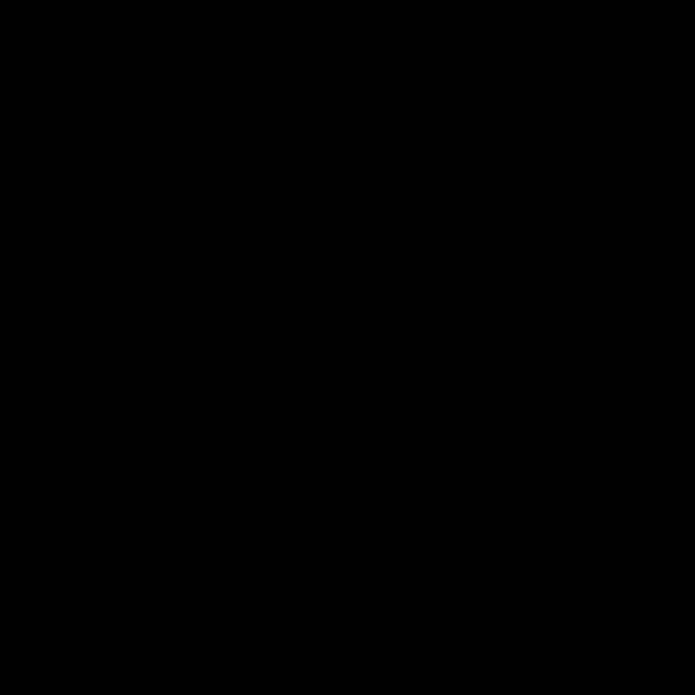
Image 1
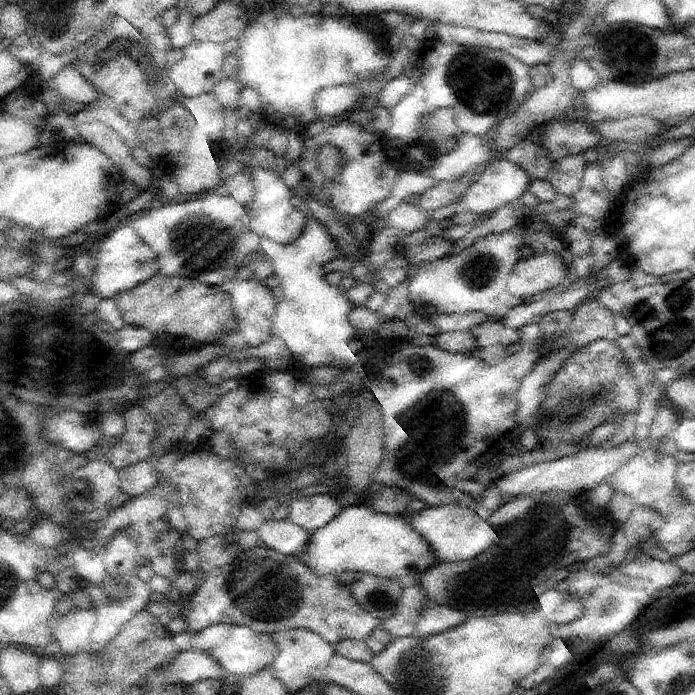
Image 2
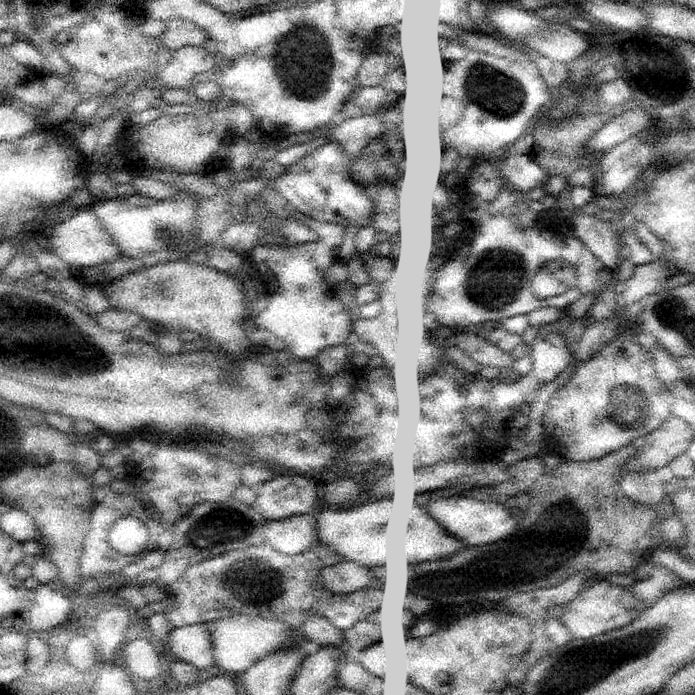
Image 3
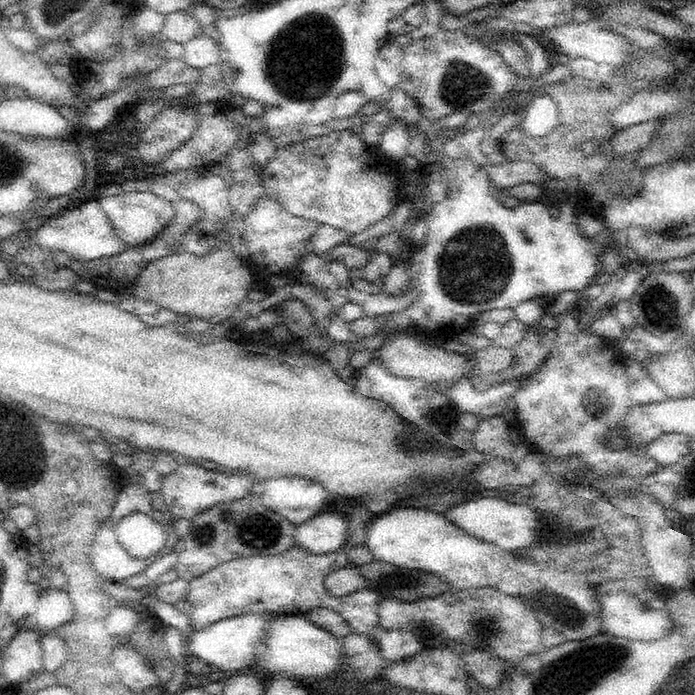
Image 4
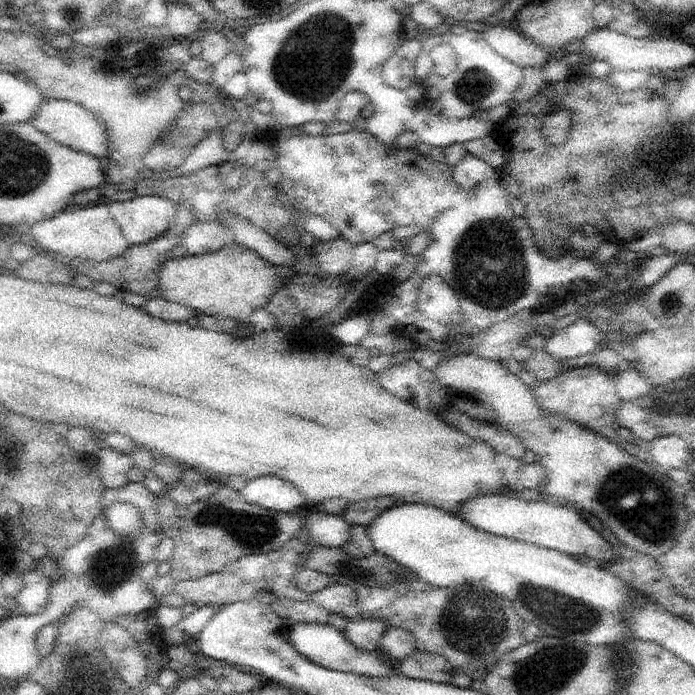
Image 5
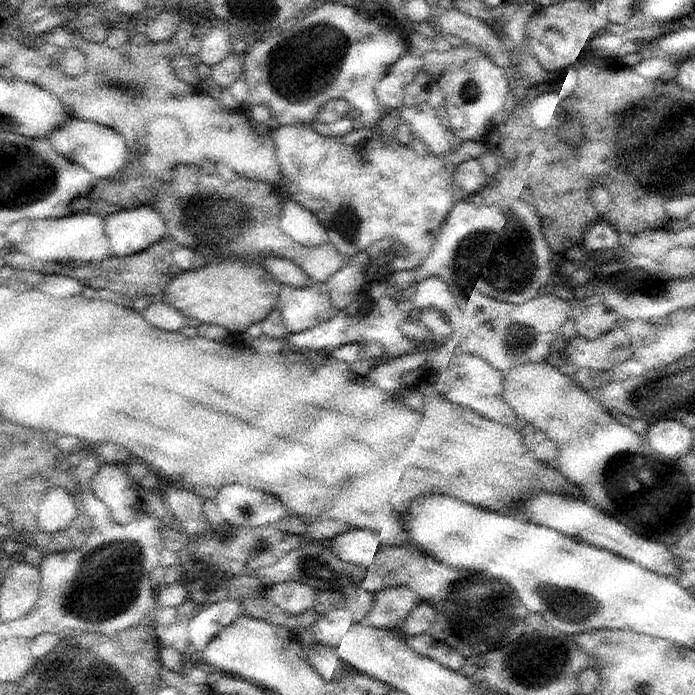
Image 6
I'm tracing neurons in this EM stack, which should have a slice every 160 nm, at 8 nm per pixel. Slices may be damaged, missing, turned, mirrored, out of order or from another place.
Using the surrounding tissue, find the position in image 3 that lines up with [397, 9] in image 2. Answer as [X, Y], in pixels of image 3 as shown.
[387, 19]

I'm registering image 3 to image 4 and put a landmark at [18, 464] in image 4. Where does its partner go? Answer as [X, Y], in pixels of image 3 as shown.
[0, 460]

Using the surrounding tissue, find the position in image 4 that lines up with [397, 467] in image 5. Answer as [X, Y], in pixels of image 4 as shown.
[407, 471]

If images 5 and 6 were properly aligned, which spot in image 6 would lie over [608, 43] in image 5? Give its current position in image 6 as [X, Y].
[613, 31]

